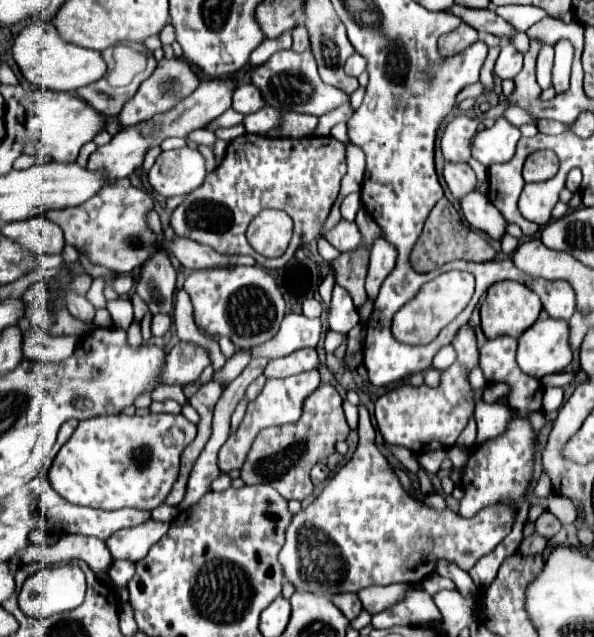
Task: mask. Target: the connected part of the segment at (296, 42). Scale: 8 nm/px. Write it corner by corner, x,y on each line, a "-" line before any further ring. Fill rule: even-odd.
305,26
295,28
295,32
291,32
291,34
293,34
293,46
291,46
293,52
305,52
305,50
311,48
311,42
309,42

